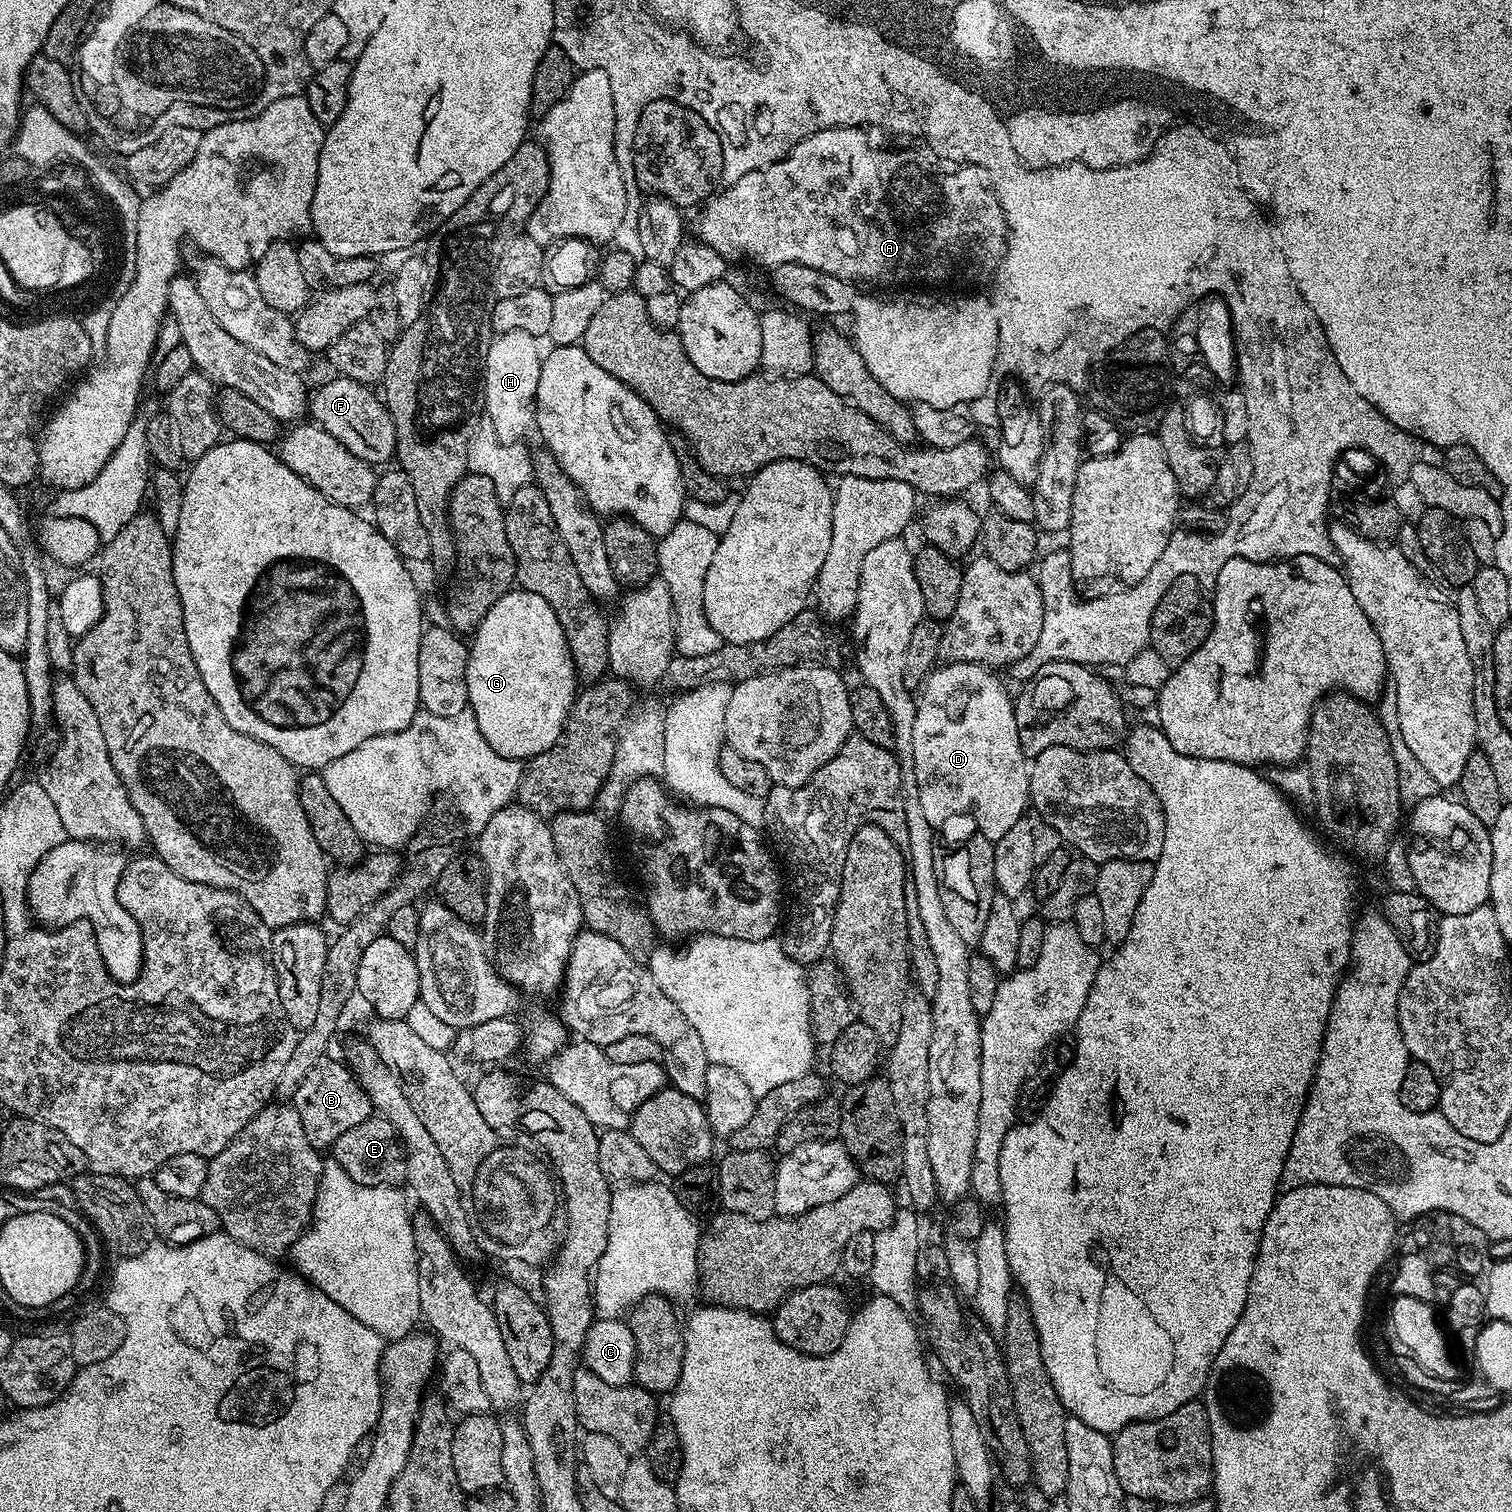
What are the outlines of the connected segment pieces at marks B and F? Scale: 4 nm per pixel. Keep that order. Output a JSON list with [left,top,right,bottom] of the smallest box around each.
[[294,1058,374,1150],[308,375,396,466]]

